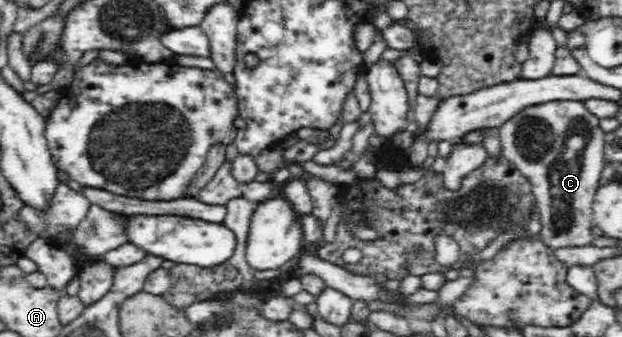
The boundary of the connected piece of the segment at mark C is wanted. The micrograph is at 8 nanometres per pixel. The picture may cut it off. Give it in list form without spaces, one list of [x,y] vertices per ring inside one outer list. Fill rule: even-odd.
[[[550,100],[544,104],[528,106],[508,122],[499,127],[500,146],[507,158],[525,176],[534,193],[537,211],[541,216],[541,230],[537,236],[548,248],[572,248],[572,246],[592,246],[594,225],[592,204],[594,194],[601,186],[600,172],[604,166],[605,132],[600,129],[599,118],[588,107],[577,100]]]

